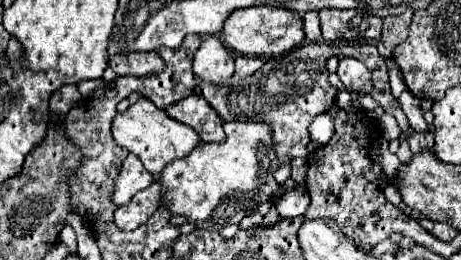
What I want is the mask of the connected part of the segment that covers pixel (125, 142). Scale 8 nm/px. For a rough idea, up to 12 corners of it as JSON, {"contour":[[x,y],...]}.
{"contour":[[140,98],[112,122],[116,144],[154,176],[200,144]]}

